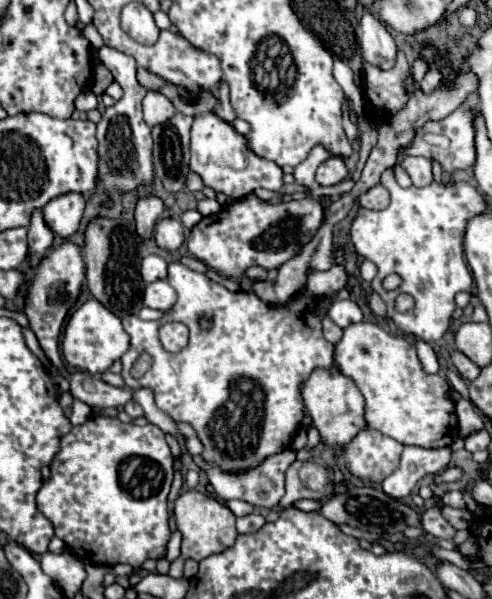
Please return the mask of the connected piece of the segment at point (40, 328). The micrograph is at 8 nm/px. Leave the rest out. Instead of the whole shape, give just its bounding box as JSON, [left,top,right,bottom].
[25,240,85,378]

